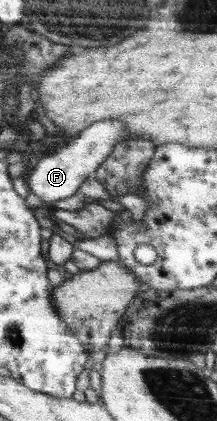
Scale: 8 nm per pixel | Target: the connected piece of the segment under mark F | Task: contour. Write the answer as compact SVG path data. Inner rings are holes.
M97 122L93 130L85 130L81 138L65 144L65 148L61 148L59 152L42 157L33 171L25 175L30 196L35 195L45 205L51 205L57 200L75 195L77 188L85 182L85 178L104 164L109 153L113 152L116 145L124 138L121 122Z

